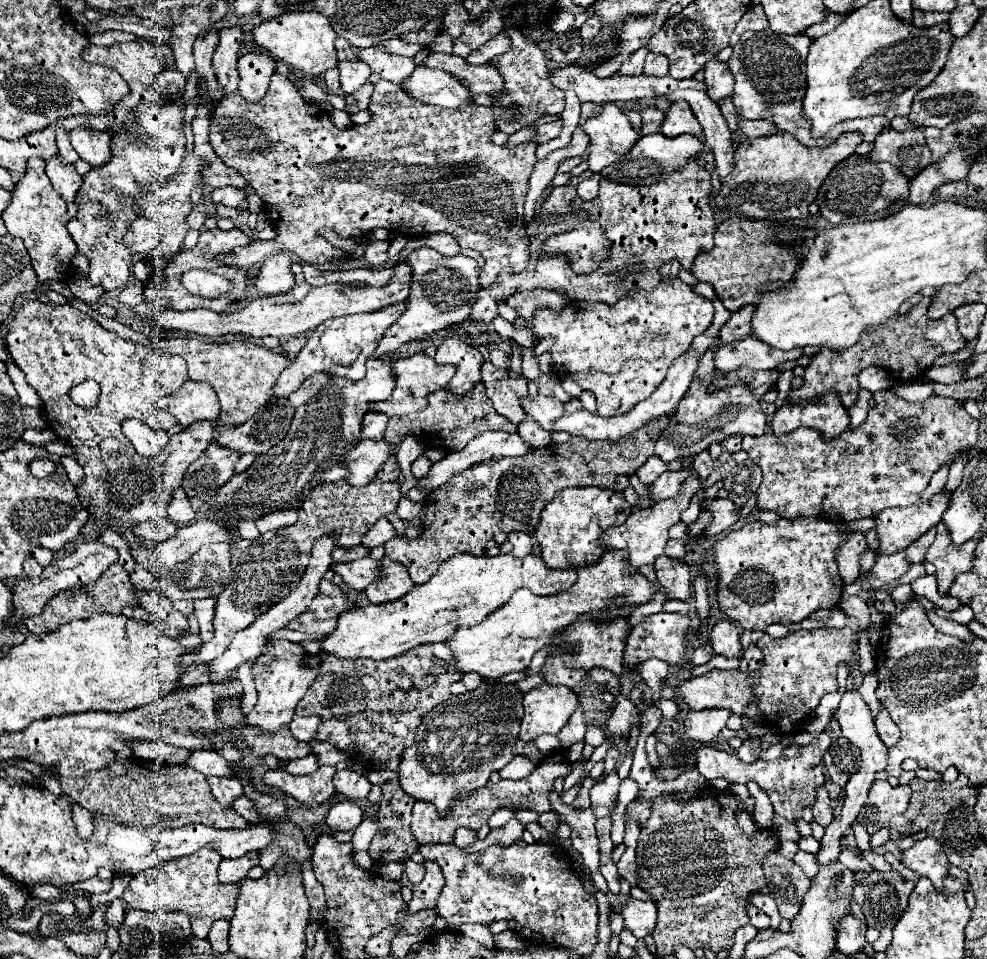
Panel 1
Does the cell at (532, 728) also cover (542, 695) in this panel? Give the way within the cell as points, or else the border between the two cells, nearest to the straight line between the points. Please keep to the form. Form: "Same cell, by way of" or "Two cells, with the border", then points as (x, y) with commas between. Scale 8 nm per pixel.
Same cell, by way of (541, 711)

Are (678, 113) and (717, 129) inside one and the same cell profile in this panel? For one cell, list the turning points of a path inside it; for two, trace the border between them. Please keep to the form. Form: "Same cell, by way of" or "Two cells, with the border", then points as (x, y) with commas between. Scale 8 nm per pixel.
Two cells, with the border (671, 102), (674, 102), (678, 99), (685, 99), (690, 104), (693, 114), (697, 117), (697, 120), (701, 125), (704, 134), (704, 141)

